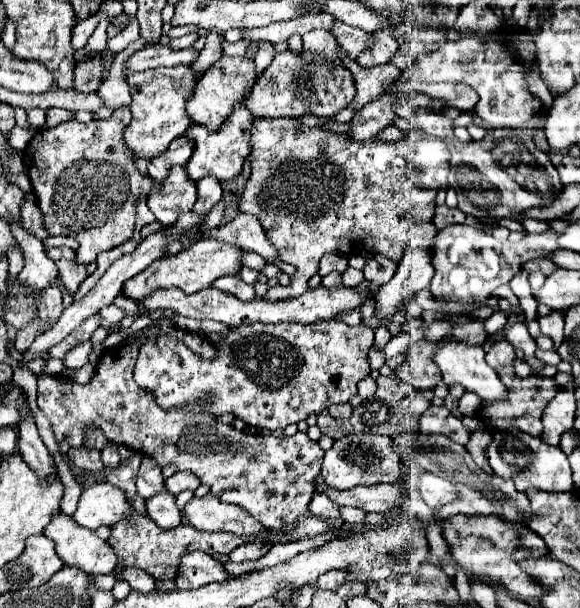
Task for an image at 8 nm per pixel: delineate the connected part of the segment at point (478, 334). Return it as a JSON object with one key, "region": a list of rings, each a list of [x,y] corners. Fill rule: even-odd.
{"region":[[[475,320],[475,322],[455,324],[455,328],[451,330],[451,336],[455,336],[457,340],[463,340],[465,344],[481,346],[485,342],[485,338],[487,338],[487,332],[483,328],[483,320]]]}

